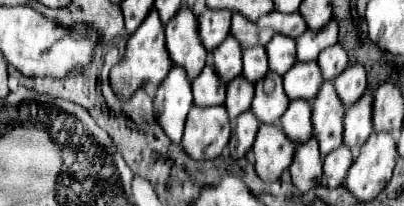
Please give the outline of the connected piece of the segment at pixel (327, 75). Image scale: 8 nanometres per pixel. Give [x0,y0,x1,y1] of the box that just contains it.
[317,43,349,79]

